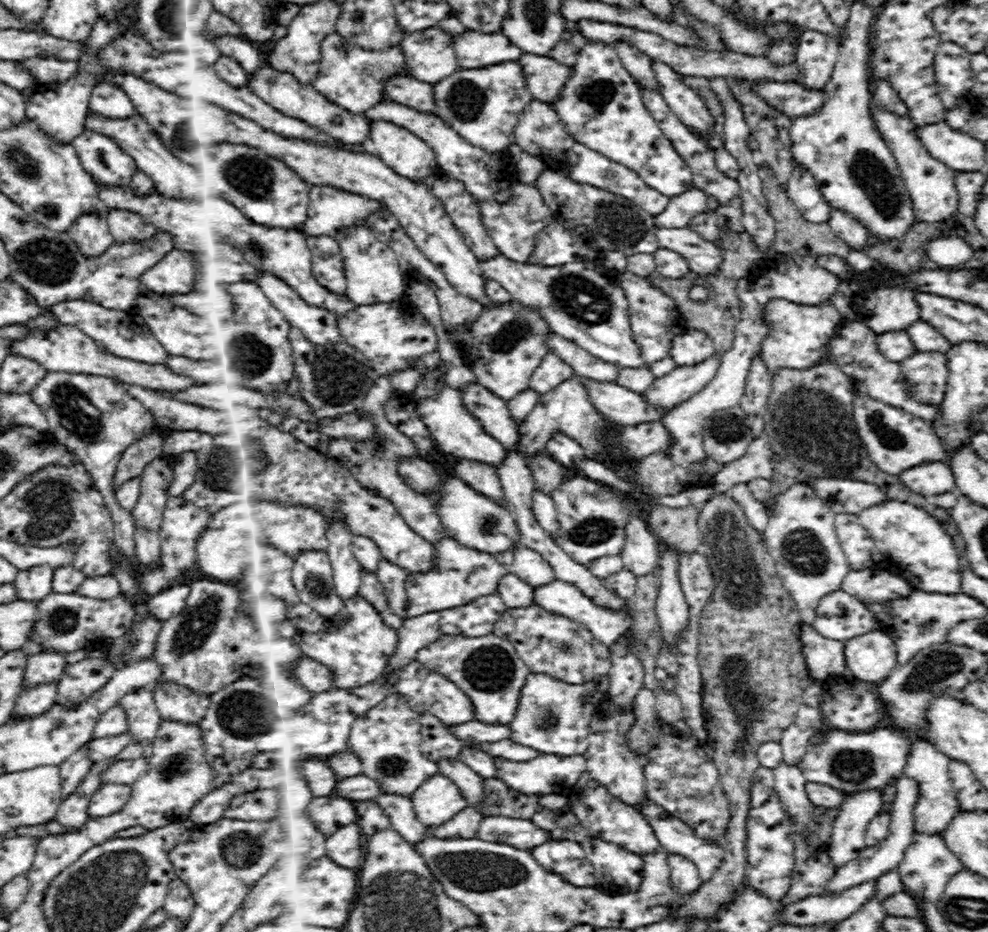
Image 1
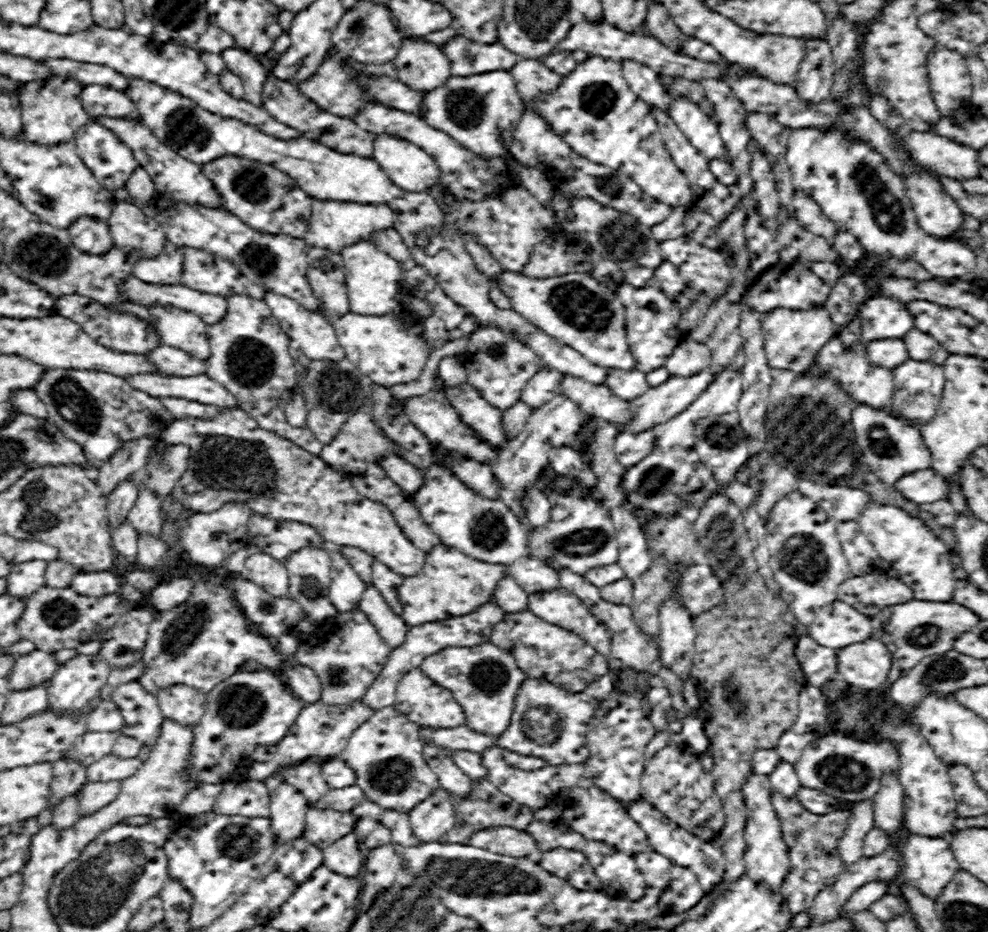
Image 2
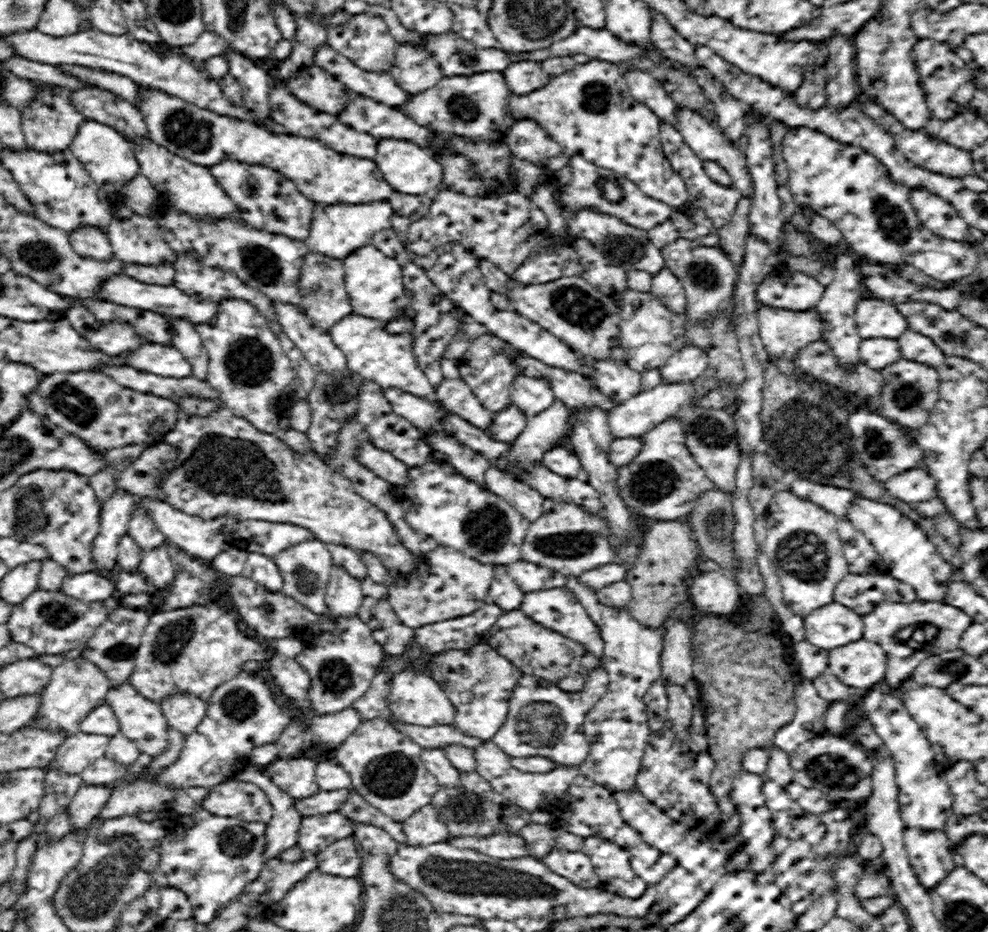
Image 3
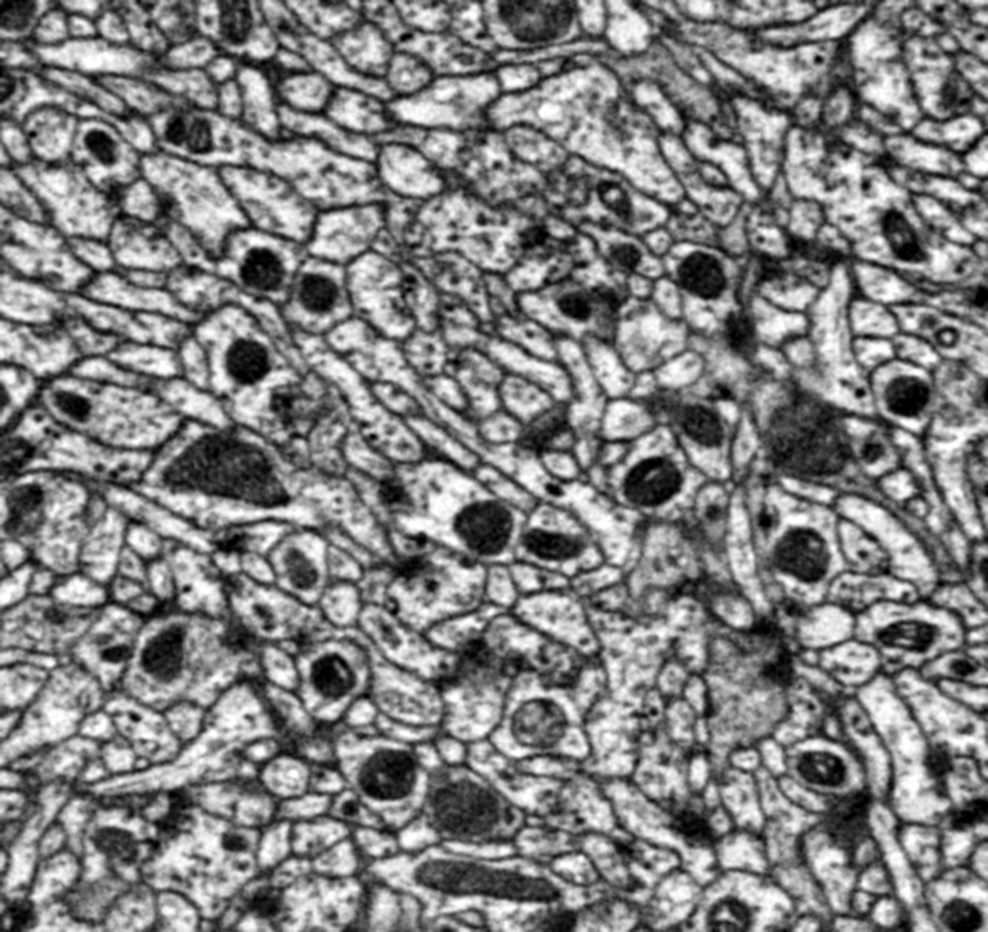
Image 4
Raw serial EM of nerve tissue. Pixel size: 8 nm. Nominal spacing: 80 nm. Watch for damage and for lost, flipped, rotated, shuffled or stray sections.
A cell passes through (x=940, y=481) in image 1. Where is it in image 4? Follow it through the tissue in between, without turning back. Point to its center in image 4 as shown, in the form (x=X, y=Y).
(x=900, y=486)

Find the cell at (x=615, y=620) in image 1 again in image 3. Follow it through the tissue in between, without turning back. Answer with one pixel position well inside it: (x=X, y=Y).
(x=559, y=609)

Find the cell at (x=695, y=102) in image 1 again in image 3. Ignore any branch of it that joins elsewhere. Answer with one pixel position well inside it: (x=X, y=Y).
(x=708, y=142)

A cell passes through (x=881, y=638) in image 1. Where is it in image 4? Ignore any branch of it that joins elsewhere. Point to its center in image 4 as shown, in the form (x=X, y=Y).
(x=852, y=664)

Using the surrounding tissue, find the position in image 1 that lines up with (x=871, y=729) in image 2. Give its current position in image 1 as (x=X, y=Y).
(x=870, y=721)

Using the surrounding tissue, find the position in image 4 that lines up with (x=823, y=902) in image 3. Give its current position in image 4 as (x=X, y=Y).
(x=823, y=902)

